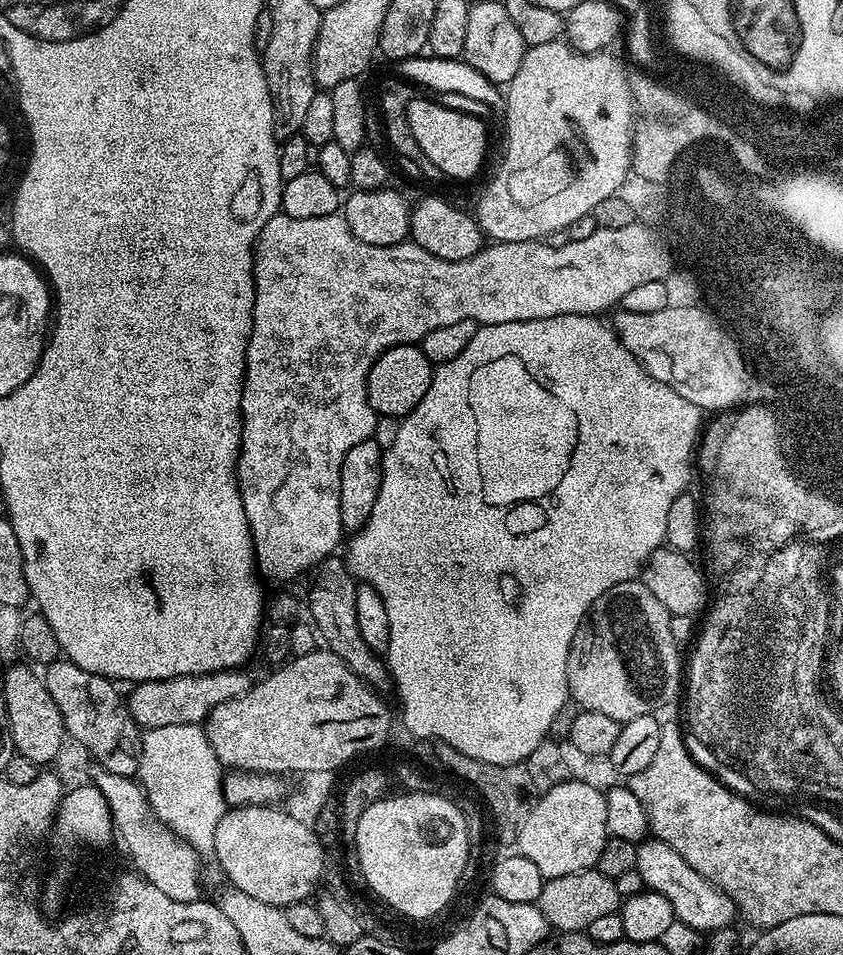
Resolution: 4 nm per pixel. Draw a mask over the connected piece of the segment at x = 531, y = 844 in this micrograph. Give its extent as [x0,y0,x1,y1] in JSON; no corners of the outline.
[515,778,610,880]

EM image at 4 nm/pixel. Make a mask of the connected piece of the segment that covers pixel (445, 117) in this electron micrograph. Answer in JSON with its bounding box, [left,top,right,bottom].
[407,98,488,180]

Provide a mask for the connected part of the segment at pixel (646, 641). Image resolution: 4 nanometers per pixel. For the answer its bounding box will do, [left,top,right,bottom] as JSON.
[568,578,682,722]

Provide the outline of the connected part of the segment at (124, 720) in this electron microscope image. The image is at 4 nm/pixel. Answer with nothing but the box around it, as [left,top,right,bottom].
[43,658,142,777]

